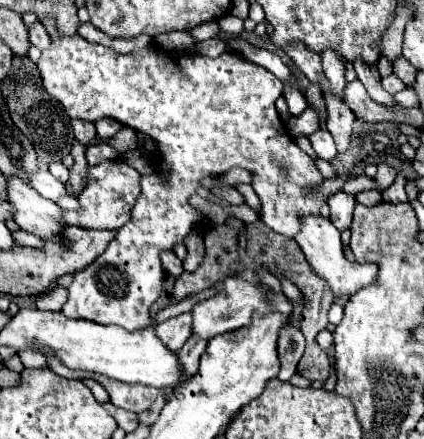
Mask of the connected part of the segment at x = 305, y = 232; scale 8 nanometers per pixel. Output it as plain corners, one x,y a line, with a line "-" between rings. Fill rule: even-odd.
307,216
305,224
301,226
299,236
295,236
295,242
301,246
305,258
309,260
311,270
329,284
333,296
347,296
349,298
357,290
369,286
373,282
373,278
377,276
375,264
357,264
357,262
349,262
345,258
345,254
341,252
339,230
323,216

